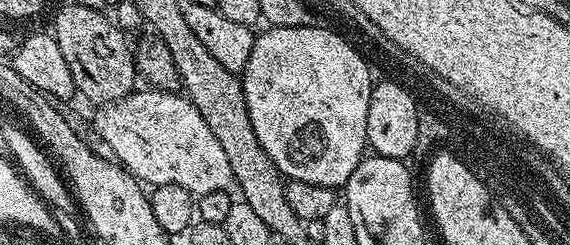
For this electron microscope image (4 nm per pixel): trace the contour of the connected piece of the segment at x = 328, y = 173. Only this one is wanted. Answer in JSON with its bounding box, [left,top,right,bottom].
[240,26,375,190]

